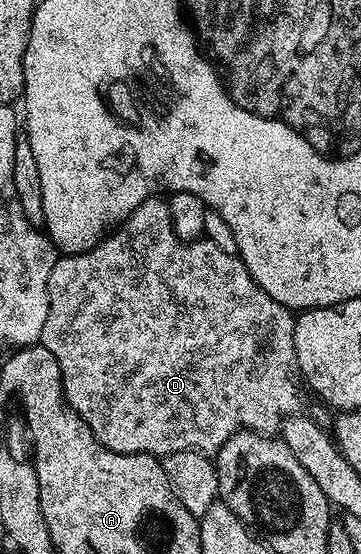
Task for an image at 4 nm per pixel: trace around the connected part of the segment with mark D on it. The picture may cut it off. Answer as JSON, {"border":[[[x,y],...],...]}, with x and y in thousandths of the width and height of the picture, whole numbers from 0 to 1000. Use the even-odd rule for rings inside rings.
{"border":[[[432,354],[380,368],[380,375],[368,375],[368,383],[327,413],[299,422],[258,449],[222,458],[175,458],[155,464],[147,491],[136,491],[136,570],[125,570],[114,621],[136,628],[136,635],[147,635],[147,650],[158,650],[158,664],[169,664],[175,713],[186,717],[186,727],[208,738],[213,751],[224,751],[224,758],[235,758],[263,792],[291,809],[338,819],[474,819],[449,829],[452,850],[460,852],[468,874],[485,883],[501,910],[510,910],[529,930],[554,935],[579,917],[579,910],[607,899],[607,861],[593,832],[540,812],[565,812],[576,823],[593,821],[623,801],[623,794],[634,794],[634,787],[668,774],[759,785],[789,756],[831,738],[831,691],[823,688],[812,621],[817,576],[820,569],[809,561],[767,549],[767,542],[756,542],[756,534],[745,534],[745,527],[734,527],[734,520],[723,520],[712,505],[701,505],[701,498],[659,462],[612,455],[601,440],[571,433],[501,435],[479,412],[460,363]]]}

